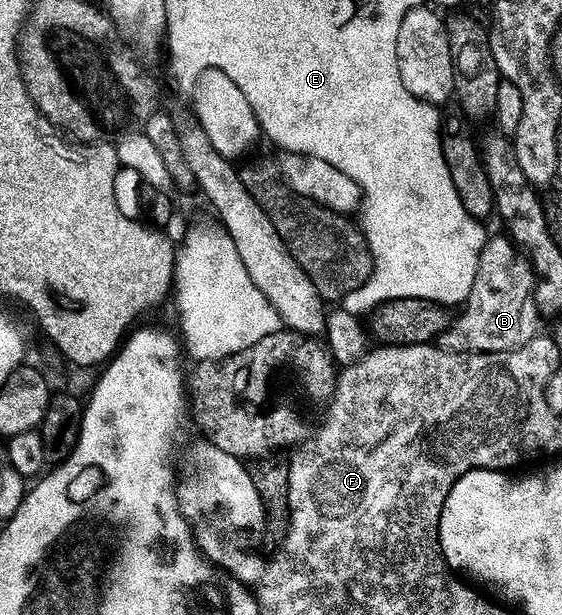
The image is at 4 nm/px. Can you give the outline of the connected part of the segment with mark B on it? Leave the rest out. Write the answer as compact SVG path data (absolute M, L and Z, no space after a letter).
M505 237L501 244L492 244L490 240L485 244L489 250L482 250L479 255L474 284L465 299L466 308L457 322L459 329L450 327L437 338L442 349L474 352L510 351L538 335L541 312L535 301L535 276L533 272L523 272L530 265L527 262L522 266L509 264L509 258L517 250L508 237Z

